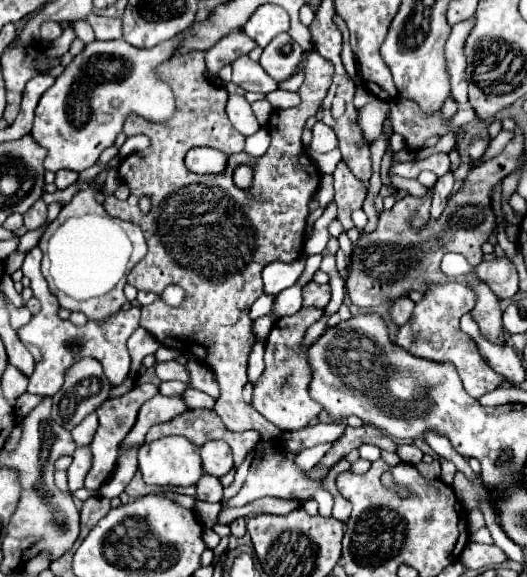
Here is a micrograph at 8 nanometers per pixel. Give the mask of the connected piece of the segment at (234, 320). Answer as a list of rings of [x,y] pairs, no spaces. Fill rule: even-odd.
[[[315,49],[309,51],[305,79],[299,89],[301,105],[271,113],[271,147],[263,157],[239,157],[239,152],[244,149],[245,137],[233,129],[225,113],[227,91],[213,85],[203,77],[203,73],[203,53],[175,57],[157,67],[157,75],[173,89],[175,113],[163,123],[147,121],[137,113],[131,113],[125,119],[123,131],[127,135],[143,133],[151,137],[151,145],[121,161],[119,177],[129,185],[131,195],[125,201],[109,195],[105,199],[105,211],[117,219],[137,221],[145,233],[149,251],[131,269],[127,277],[129,285],[153,291],[155,295],[161,295],[167,285],[179,285],[185,289],[185,301],[179,307],[169,307],[163,299],[143,307],[141,327],[147,329],[159,343],[185,353],[191,353],[195,347],[205,347],[207,353],[193,355],[213,369],[221,385],[221,397],[215,403],[215,411],[223,419],[225,427],[231,431],[253,429],[259,431],[261,441],[273,441],[281,435],[281,429],[267,421],[241,397],[247,383],[247,359],[251,347],[255,345],[249,307],[263,295],[261,271],[265,265],[271,261],[289,263],[295,261],[295,257],[301,257],[309,203],[321,177],[303,149],[301,131],[307,117],[317,113],[329,91],[333,63],[321,57]],[[201,145],[211,145],[227,155],[237,153],[237,157],[229,157],[225,173],[219,173],[217,179],[215,175],[195,175],[185,167],[183,157],[189,149]],[[239,165],[253,169],[251,189],[239,189],[233,183],[233,171]],[[141,195],[149,195],[153,199],[149,215],[141,215],[139,211],[137,203]],[[203,217],[213,217],[213,221],[201,221]]]

